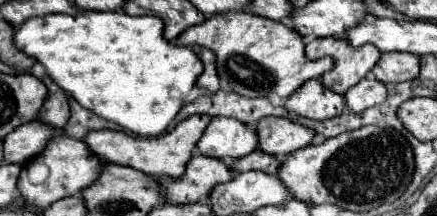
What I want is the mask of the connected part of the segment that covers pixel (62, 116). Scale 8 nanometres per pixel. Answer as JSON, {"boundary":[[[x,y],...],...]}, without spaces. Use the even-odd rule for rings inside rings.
{"boundary":[[[55,92],[51,94],[45,104],[41,106],[39,110],[39,116],[37,120],[41,120],[43,124],[47,126],[53,126],[53,128],[63,128],[65,122],[69,120],[69,104],[67,104],[67,94],[65,92]]]}

